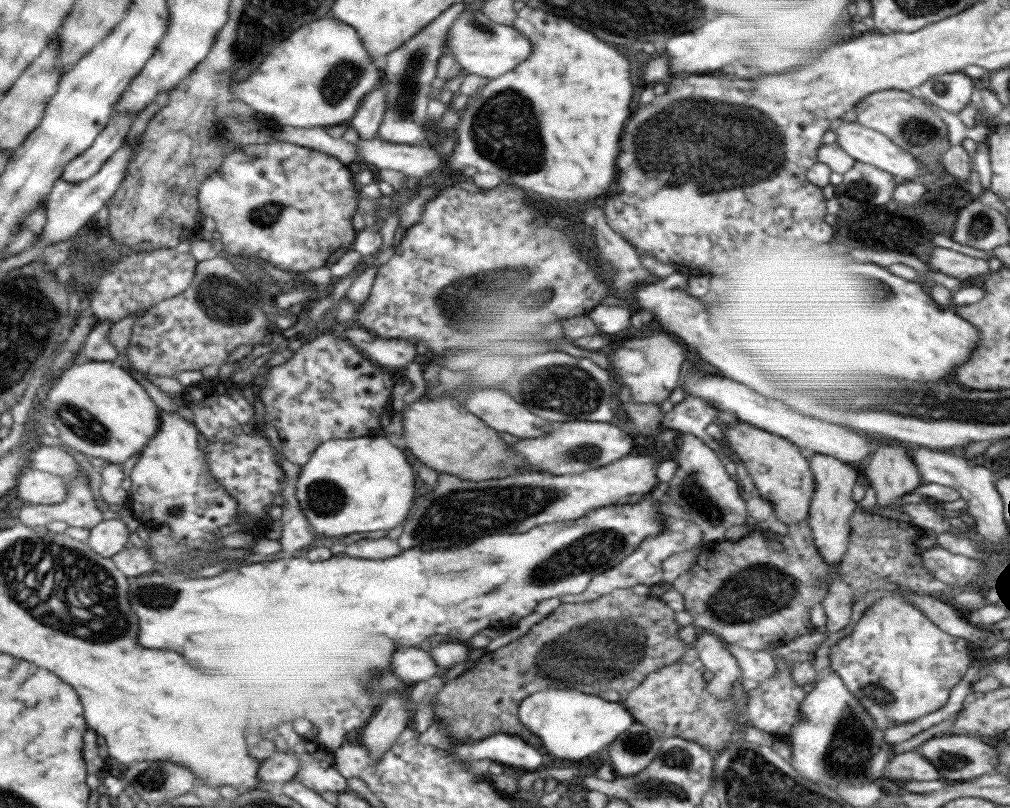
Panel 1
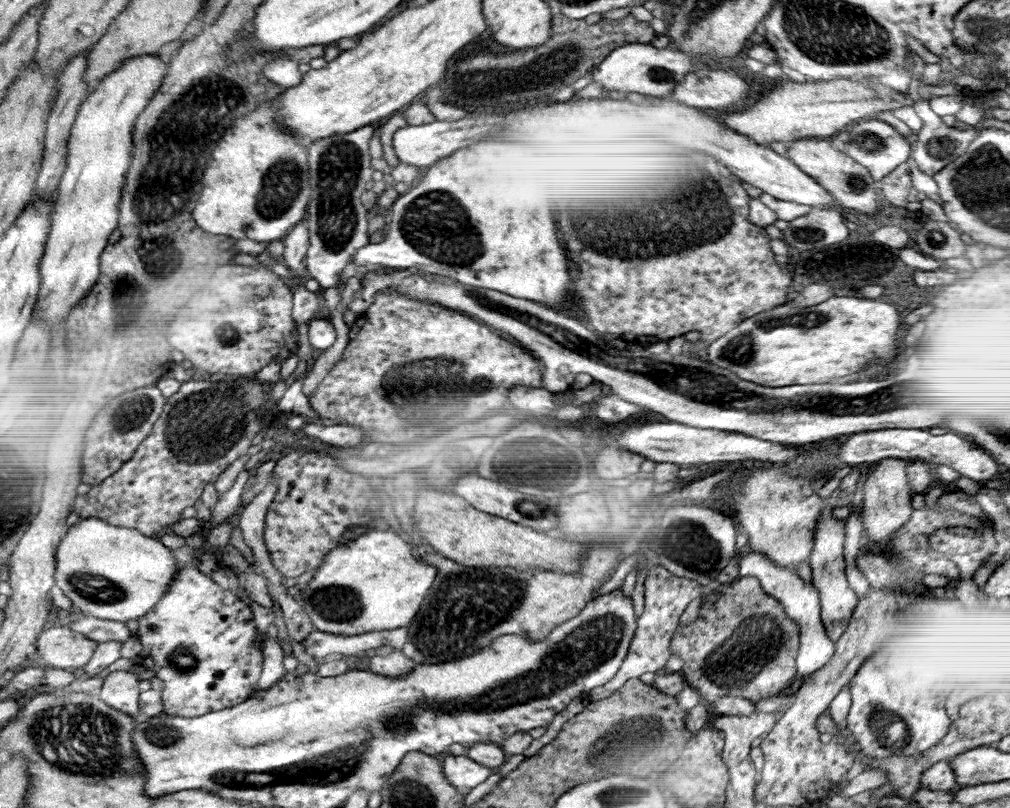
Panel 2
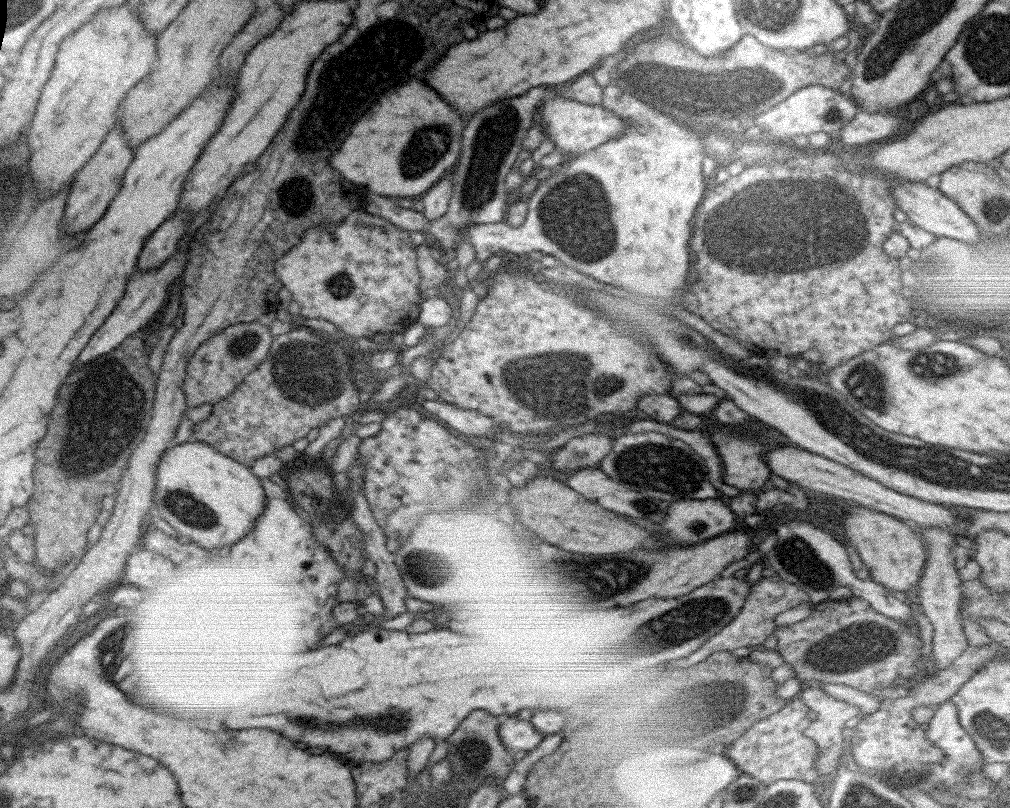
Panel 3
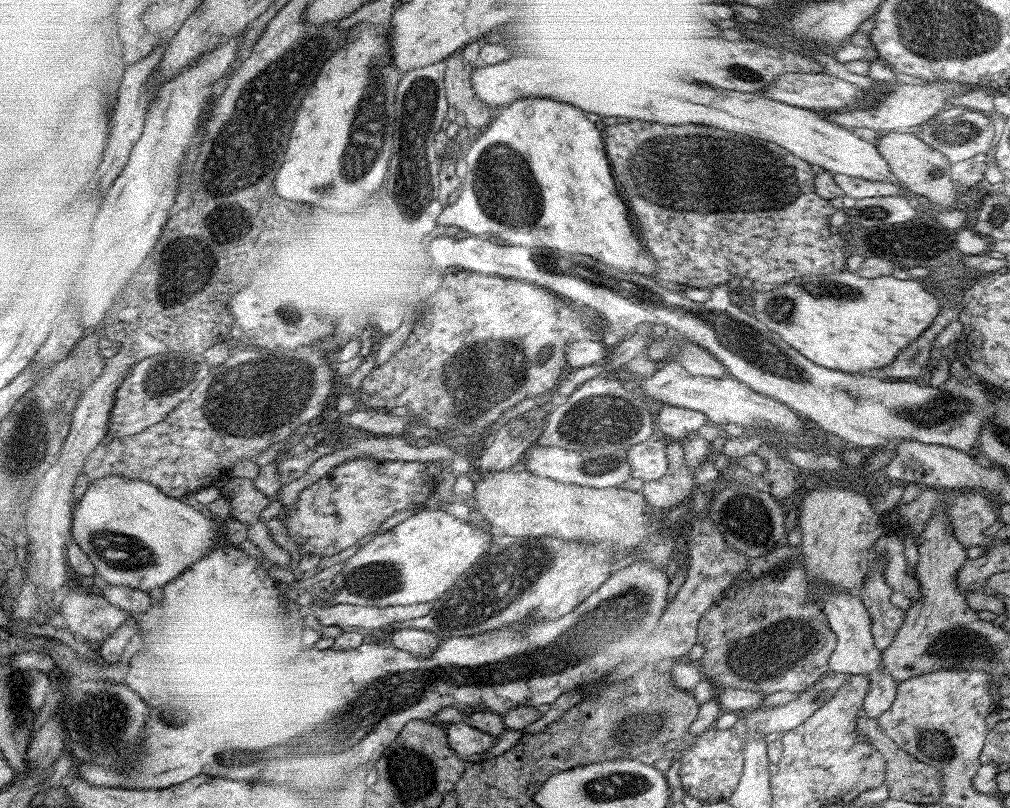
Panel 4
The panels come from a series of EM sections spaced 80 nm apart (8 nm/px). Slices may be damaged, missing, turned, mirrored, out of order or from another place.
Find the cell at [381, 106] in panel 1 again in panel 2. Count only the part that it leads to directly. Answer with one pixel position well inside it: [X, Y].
[298, 242]

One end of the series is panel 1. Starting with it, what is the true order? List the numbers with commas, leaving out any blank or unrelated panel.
1, 3, 2, 4

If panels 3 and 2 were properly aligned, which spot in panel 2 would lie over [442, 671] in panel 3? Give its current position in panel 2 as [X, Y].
[367, 713]

